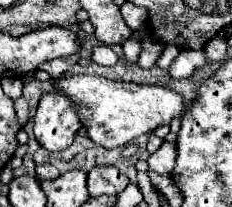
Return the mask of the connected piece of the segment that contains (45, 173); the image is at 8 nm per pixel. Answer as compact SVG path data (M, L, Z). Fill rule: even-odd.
M42 163L36 167L36 177L38 179L56 179L60 173L52 163Z

